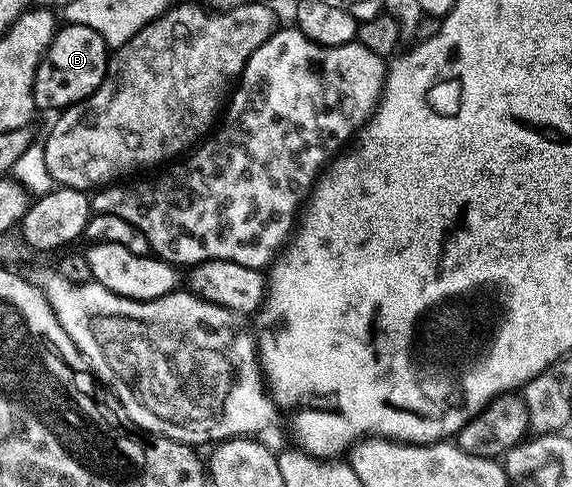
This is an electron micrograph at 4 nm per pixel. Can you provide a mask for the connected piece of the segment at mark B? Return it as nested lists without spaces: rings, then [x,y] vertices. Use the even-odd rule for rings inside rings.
[[[63,24],[58,27],[49,44],[49,48],[43,53],[41,64],[35,69],[35,83],[33,84],[33,96],[35,105],[40,111],[62,111],[75,102],[85,100],[94,90],[103,83],[107,75],[109,65],[109,47],[101,36],[101,32],[93,32],[93,28],[81,24]]]

